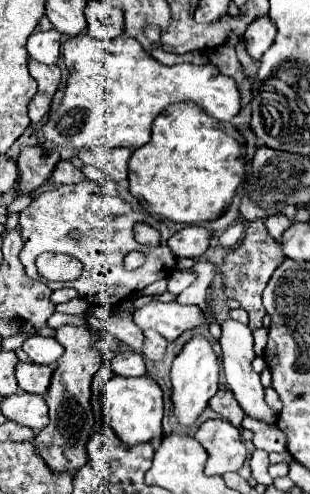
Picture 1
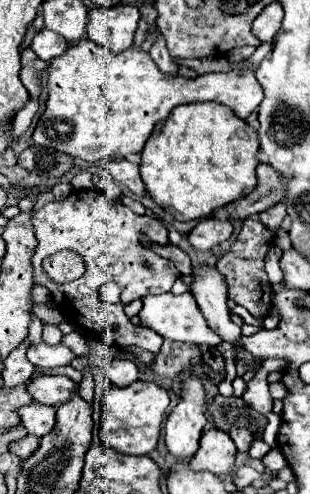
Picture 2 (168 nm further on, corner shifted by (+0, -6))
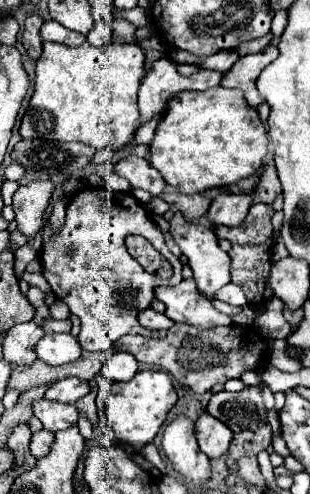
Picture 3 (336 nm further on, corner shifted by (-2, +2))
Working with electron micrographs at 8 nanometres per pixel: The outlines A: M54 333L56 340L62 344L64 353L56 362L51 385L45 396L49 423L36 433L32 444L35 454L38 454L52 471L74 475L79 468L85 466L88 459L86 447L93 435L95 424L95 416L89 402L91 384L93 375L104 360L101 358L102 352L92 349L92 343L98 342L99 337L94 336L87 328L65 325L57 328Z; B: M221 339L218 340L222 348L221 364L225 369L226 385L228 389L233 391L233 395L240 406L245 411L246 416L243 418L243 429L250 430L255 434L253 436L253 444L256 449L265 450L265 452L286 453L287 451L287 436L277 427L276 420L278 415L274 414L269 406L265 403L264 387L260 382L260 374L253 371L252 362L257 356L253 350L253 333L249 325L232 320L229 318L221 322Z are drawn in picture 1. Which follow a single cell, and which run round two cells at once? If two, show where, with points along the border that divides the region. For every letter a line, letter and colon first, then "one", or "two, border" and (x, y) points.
A: one
B: two, border (246, 415), (261, 419), (275, 423)

